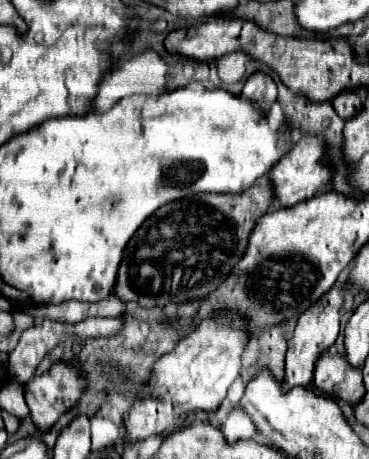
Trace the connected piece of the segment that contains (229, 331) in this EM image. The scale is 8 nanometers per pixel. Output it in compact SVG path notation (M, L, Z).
M222 315L218 319L202 321L188 333L168 355L158 359L148 379L148 393L142 395L132 411L122 421L126 427L126 443L144 441L150 435L170 433L180 427L190 411L214 411L226 397L228 387L240 371L240 355L250 335L244 331L244 321L238 315Z

